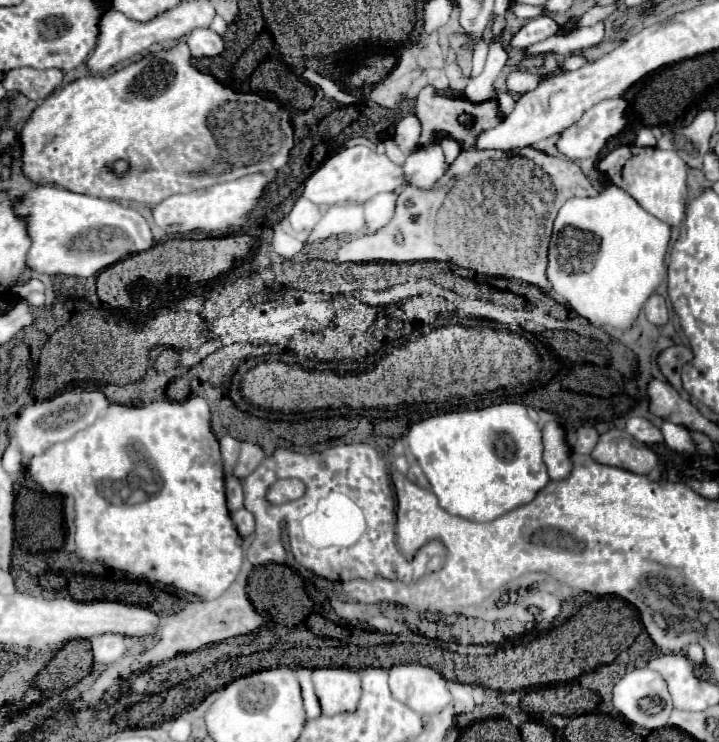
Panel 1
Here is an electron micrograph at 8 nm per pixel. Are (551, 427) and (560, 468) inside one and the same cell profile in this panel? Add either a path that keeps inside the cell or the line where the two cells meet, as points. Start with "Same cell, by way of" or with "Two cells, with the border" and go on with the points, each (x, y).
Same cell, by way of (553, 471)

